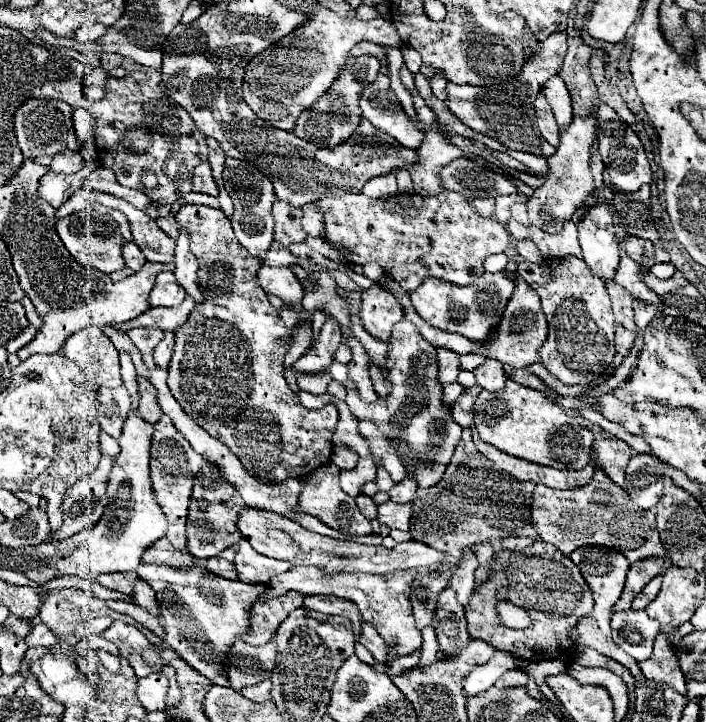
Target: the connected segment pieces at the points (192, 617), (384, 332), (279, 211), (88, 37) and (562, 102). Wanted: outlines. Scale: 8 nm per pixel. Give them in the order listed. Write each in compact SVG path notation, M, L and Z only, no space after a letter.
M140 563L136 573L156 593L160 613L166 621L166 643L174 651L178 651L178 655L198 673L206 675L214 685L228 687L228 665L224 665L224 661L228 659L228 651L234 641L242 639L248 633L250 609L254 601L264 593L264 589L268 589L268 585L228 581L200 567L192 567L188 571L174 571L166 565Z
M374 283L370 289L362 291L360 319L364 329L372 337L388 343L394 325L404 319L404 311L400 309L400 303L394 299L390 291Z
M276 201L272 213L274 213L274 219L276 219L274 241L288 247L290 243L302 243L306 239L306 233L300 225L302 209L296 209L296 207L292 207L284 201Z
M84 23L76 29L76 41L80 41L80 43L96 41L104 35L104 31L106 31L106 25L102 25L102 23Z
M554 75L550 77L546 83L544 83L544 89L542 93L546 95L550 107L552 107L552 113L556 117L556 123L560 129L566 129L570 123L572 123L572 99L570 99L570 93L566 89L566 83L560 75Z

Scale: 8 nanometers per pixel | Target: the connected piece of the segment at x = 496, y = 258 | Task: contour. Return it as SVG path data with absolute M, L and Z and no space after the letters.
M504 253L494 254L486 258L484 269L486 272L496 273L505 269L509 259Z

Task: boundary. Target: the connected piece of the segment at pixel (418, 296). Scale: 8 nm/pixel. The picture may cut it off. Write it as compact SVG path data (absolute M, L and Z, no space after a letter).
M426 277L422 281L420 289L414 289L410 293L410 299L412 299L412 305L418 311L418 315L424 321L428 321L430 325L440 327L440 329L448 329L448 331L454 331L454 333L462 333L464 337L470 337L472 341L486 341L488 331L498 325L498 321L504 313L506 301L510 299L512 291L514 291L514 283L506 277L502 277L500 295L496 295L496 293L488 295L486 291L478 289L474 283L454 285L454 283L436 279L436 277Z

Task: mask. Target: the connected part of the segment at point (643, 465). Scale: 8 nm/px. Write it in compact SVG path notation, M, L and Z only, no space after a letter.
M638 453L626 467L628 487L632 501L642 509L652 509L662 497L660 459L650 453Z

